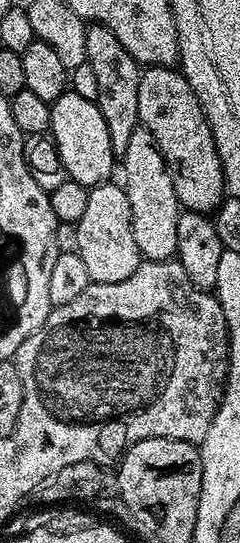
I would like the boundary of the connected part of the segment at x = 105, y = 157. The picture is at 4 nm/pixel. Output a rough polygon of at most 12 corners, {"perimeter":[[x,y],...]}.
{"perimeter":[[70,89],[49,132],[67,177],[85,188],[116,170],[105,117]]}

